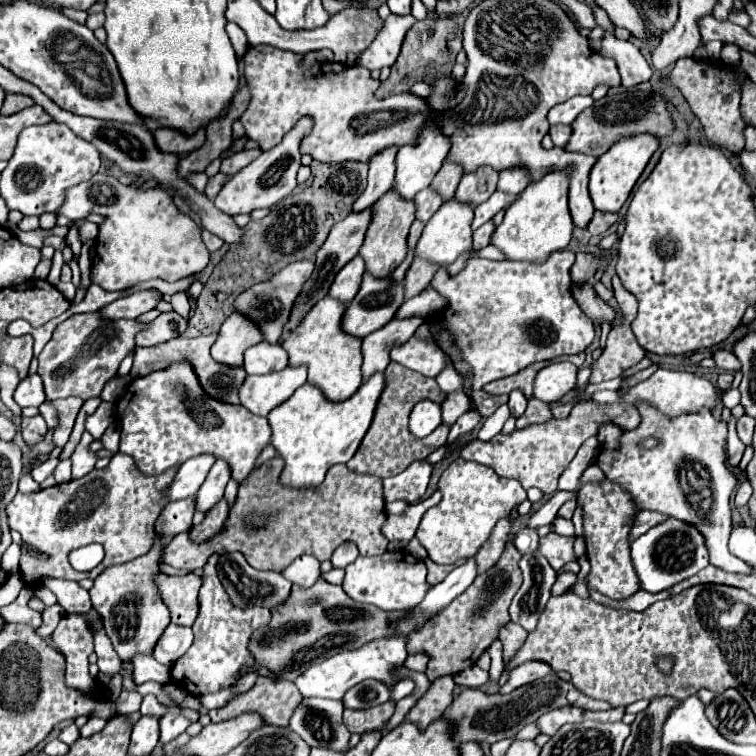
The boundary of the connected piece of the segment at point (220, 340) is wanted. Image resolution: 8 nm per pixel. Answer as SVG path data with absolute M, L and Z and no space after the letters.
M237 311L223 323L215 345L211 347L213 359L227 365L243 365L243 353L263 341L259 329L249 319L243 319Z

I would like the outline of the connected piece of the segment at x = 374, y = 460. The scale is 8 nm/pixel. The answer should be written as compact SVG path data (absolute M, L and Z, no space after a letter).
M391 361L385 369L385 377L387 377L387 385L379 399L375 419L373 419L363 443L359 445L359 451L353 455L353 459L347 461L347 467L351 471L371 473L381 479L397 475L411 465L411 449L407 449L407 447L411 447L409 413L411 413L413 405L421 399L439 399L439 401L445 399L445 393L439 391L439 385L435 383L435 379L415 373L399 363Z

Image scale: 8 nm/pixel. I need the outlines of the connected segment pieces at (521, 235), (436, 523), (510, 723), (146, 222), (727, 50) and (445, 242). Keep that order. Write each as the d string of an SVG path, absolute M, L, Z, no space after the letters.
M573 167L559 169L555 173L545 175L545 179L539 179L531 183L519 199L505 211L503 223L495 229L491 243L499 247L509 261L539 261L543 263L549 253L565 249L571 241L573 221L567 207L569 197L569 177L573 173Z
M461 457L443 471L439 479L439 491L443 493L441 503L423 515L415 537L427 549L429 557L443 565L451 565L459 559L475 555L491 535L495 523L503 517L509 517L513 507L527 499L527 493L519 481L499 477L489 467L475 461L465 461Z
M555 673L545 675L543 679L537 679L533 683L527 683L519 689L515 689L509 695L485 695L479 689L465 689L445 711L445 719L455 721L455 739L459 743L463 741L487 741L487 743L497 743L501 739L515 739L517 733L527 725L539 719L539 715L559 709L565 705L577 705L589 711L605 711L611 709L611 703L607 701L597 701L581 691L577 691L569 681L559 679Z
M97 173L85 183L79 183L67 191L79 191L79 195L67 195L63 207L59 209L57 215L67 215L71 221L83 220L89 213L99 213L105 217L105 221L115 221L117 223L117 239L97 239L93 243L93 265L91 265L91 283L99 285L105 291L125 291L129 287L135 287L143 281L151 279L163 279L163 281L179 281L183 277L189 277L193 273L199 273L207 267L209 263L209 251L201 241L201 227L181 213L169 191L163 187L147 189L143 191L137 185L123 185L117 177L113 175L101 175Z
M723 45L723 49L721 49L721 59L723 59L725 63L729 63L729 65L741 61L739 47L737 47L737 45Z
M449 199L445 201L437 213L427 221L423 235L417 243L415 255L423 257L427 261L435 261L441 265L449 265L453 263L463 251L471 249L471 219L473 219L473 205L471 203L461 203L457 199Z

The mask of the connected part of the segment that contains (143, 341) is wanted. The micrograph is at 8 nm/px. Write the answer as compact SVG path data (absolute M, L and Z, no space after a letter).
M175 311L161 313L149 325L147 331L143 331L143 333L137 335L137 345L139 347L153 347L153 345L159 345L159 343L171 341L173 337L183 335L185 329L187 329L187 321L181 315L177 315Z

